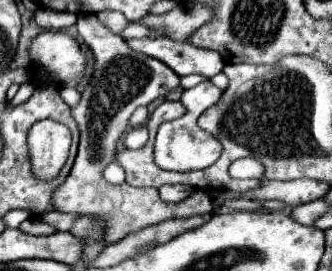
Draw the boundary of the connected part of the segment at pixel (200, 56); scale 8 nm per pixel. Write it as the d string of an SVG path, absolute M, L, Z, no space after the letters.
M142 38L142 40L126 40L130 48L136 52L142 52L146 56L158 58L164 64L168 64L178 76L188 74L204 74L206 78L212 78L214 74L222 72L224 60L218 52L198 48L194 44L178 42L178 44L156 44L160 38Z

